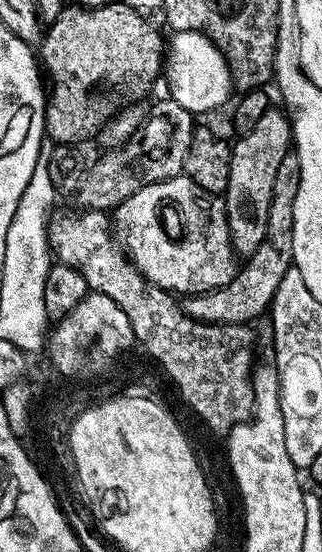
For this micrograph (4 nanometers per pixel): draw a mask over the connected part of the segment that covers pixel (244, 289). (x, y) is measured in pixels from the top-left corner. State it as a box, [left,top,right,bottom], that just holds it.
[180,152,299,326]

